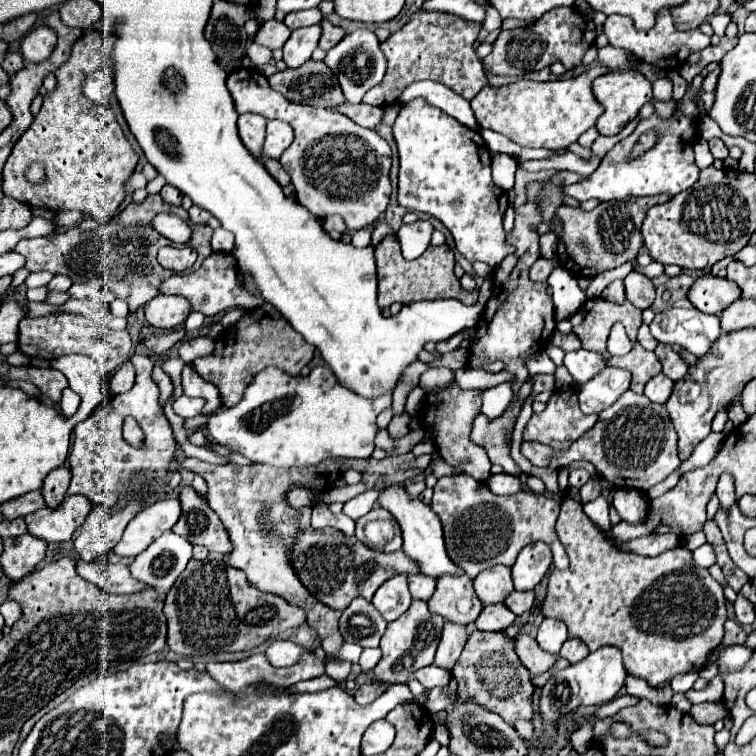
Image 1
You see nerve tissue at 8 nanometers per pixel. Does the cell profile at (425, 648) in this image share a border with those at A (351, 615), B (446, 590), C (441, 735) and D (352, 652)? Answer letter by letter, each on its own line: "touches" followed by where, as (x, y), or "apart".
A: touches (382, 635)
B: touches (434, 613)
C: apart
D: apart

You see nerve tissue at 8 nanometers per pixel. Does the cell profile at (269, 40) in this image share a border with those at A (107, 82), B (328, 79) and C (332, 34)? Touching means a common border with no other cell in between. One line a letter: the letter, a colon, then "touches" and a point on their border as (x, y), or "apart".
A: apart
B: apart
C: apart

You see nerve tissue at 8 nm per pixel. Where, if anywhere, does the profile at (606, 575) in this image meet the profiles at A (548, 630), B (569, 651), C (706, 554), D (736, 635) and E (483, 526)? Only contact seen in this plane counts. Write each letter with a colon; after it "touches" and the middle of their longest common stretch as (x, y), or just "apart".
A: touches (561, 621)
B: touches (582, 640)
C: touches (695, 564)
D: touches (724, 633)
E: touches (560, 541)

